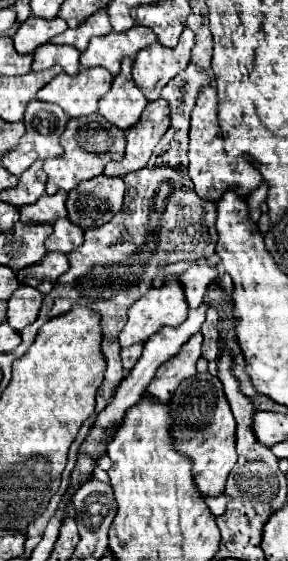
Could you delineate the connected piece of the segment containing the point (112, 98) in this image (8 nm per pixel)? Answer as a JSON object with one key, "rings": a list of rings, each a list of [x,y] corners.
{"rings":[[[124,58],[122,70],[114,78],[110,92],[98,104],[98,108],[100,108],[98,112],[108,122],[114,122],[122,130],[132,128],[140,120],[140,116],[148,104],[146,96],[134,84],[130,70],[132,70],[132,58]]]}

